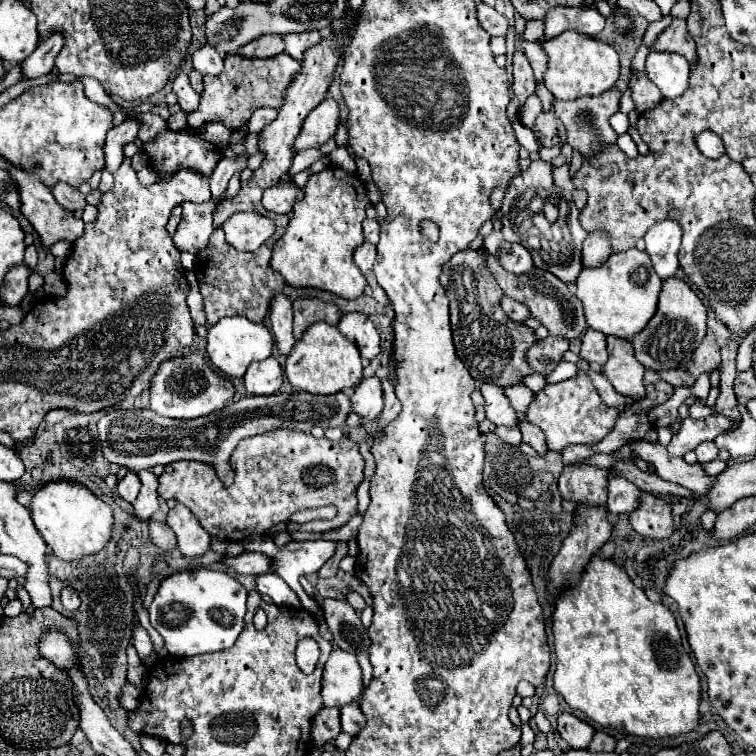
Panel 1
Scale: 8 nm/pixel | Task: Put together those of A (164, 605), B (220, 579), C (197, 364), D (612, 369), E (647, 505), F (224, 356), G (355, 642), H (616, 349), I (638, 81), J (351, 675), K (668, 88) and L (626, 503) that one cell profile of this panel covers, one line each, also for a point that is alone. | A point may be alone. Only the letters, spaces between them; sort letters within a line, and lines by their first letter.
A B
C
D H
E
F
G
I
J
K
L

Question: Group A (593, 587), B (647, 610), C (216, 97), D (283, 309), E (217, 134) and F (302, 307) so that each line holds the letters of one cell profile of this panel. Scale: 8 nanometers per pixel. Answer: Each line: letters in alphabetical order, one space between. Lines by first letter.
A B
C
D
E
F

